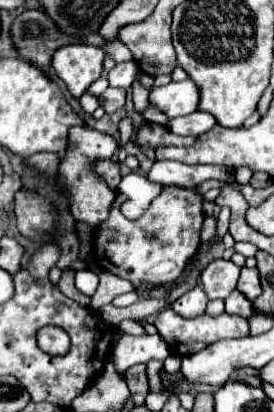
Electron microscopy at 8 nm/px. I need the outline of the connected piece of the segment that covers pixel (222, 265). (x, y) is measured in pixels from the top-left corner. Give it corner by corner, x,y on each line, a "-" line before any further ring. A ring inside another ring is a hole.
213,259
213,263
209,263
205,271
201,271
199,281
203,283
209,299
225,299
235,289
239,271
241,269
233,261

